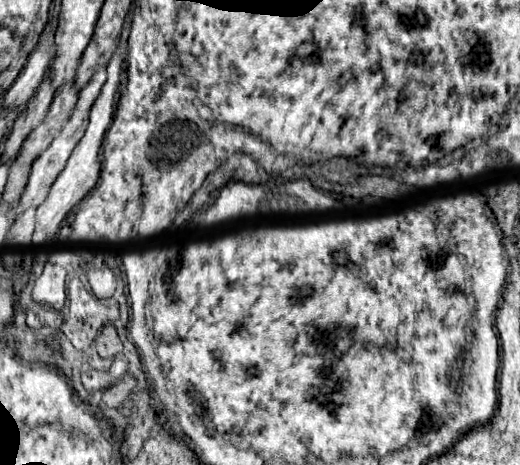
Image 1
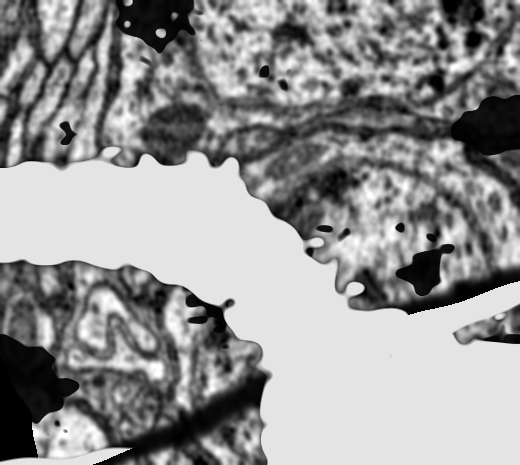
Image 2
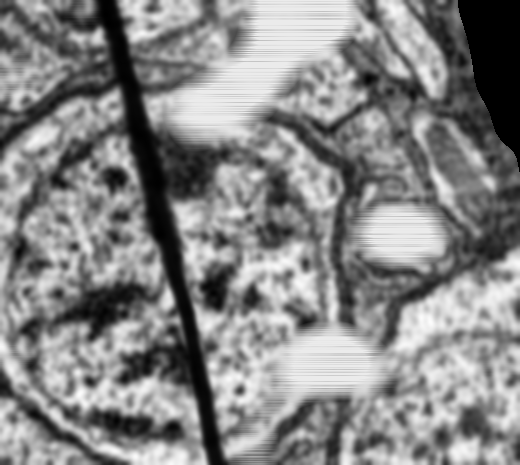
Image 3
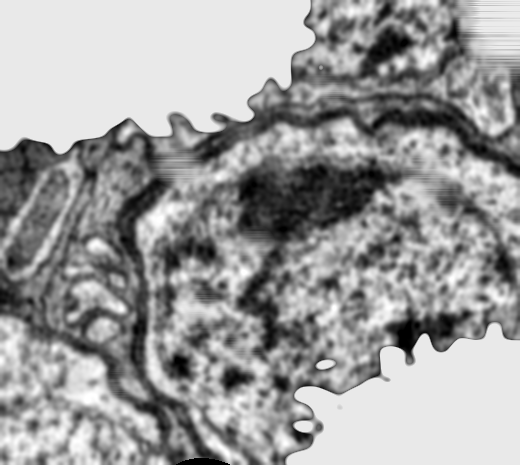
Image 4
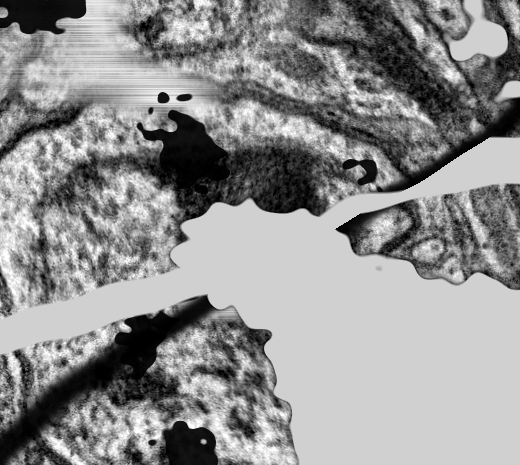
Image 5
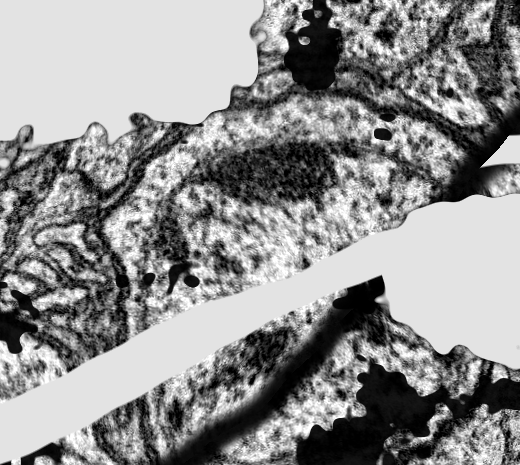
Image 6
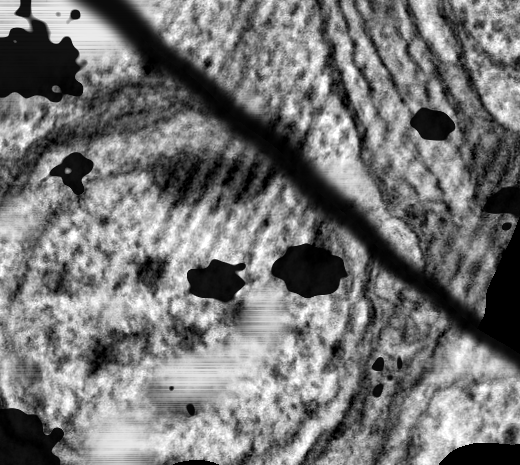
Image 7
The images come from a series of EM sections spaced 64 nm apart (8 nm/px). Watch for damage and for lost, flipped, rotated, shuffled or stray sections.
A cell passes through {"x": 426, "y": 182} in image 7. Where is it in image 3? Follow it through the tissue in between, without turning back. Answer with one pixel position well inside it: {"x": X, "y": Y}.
{"x": 361, "y": 29}

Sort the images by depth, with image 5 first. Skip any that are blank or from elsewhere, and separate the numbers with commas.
5, 4, 3, 6, 7, 2, 1

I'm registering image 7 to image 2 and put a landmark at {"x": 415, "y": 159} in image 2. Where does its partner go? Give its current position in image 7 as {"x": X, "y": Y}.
{"x": 97, "y": 173}

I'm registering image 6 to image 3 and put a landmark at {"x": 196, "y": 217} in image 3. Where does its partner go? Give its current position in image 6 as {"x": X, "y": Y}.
{"x": 250, "y": 234}

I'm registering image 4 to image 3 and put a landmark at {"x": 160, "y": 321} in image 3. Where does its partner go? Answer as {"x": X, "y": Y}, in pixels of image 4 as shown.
{"x": 367, "y": 362}

